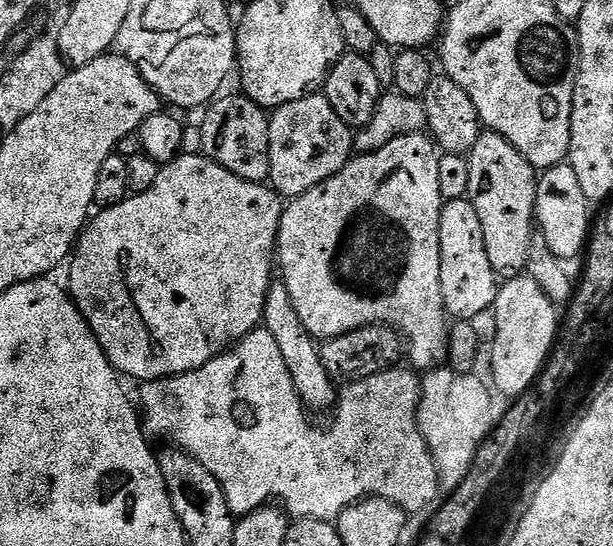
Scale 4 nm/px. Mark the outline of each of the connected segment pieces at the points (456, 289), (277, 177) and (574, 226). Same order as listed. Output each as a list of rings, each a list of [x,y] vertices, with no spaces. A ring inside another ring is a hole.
[[[468,199],[449,200],[441,207],[438,222],[440,243],[440,289],[445,313],[457,321],[475,321],[489,311],[496,302],[498,274],[486,258],[484,239],[478,214]]]
[[[313,94],[302,98],[298,102],[290,102],[286,106],[275,109],[271,113],[268,121],[268,130],[270,138],[270,174],[268,180],[270,181],[271,187],[275,189],[281,197],[284,198],[295,198],[306,194],[306,190],[314,190],[314,186],[318,186],[322,182],[326,182],[334,174],[338,174],[348,165],[349,160],[353,159],[354,156],[354,132],[353,129],[346,126],[346,122],[342,122],[342,118],[338,118],[338,114],[334,114],[334,110],[330,106],[330,102],[322,94]]]
[[[565,162],[552,168],[543,169],[536,181],[536,215],[535,227],[546,240],[546,246],[561,262],[568,262],[585,251],[590,239],[588,233],[588,208],[590,202],[582,188],[578,186],[578,178],[574,175],[572,165]]]

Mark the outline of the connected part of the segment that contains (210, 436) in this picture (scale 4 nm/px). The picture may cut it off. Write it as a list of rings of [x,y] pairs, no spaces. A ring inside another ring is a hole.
[[[257,326],[253,332],[246,334],[237,344],[232,345],[230,350],[221,352],[219,356],[206,362],[206,366],[202,366],[198,370],[187,372],[181,376],[170,376],[167,380],[149,380],[141,383],[139,385],[141,405],[139,404],[139,407],[142,409],[142,427],[149,437],[157,436],[158,439],[164,440],[160,442],[165,445],[179,448],[181,452],[192,456],[201,467],[205,468],[222,486],[222,494],[226,494],[228,509],[236,518],[249,516],[254,510],[275,502],[289,517],[296,520],[336,522],[344,510],[369,497],[386,499],[390,503],[396,504],[405,514],[411,514],[411,512],[422,511],[427,504],[435,505],[437,503],[436,496],[438,497],[441,491],[432,456],[428,452],[416,420],[421,394],[417,373],[412,370],[400,371],[379,372],[370,378],[347,385],[335,401],[334,413],[336,412],[336,417],[333,418],[332,425],[329,428],[319,428],[318,425],[308,421],[309,413],[294,390],[294,384],[286,370],[286,362],[282,362],[282,354],[278,351],[278,344],[274,342],[274,338],[270,338],[270,334],[263,326]]]

